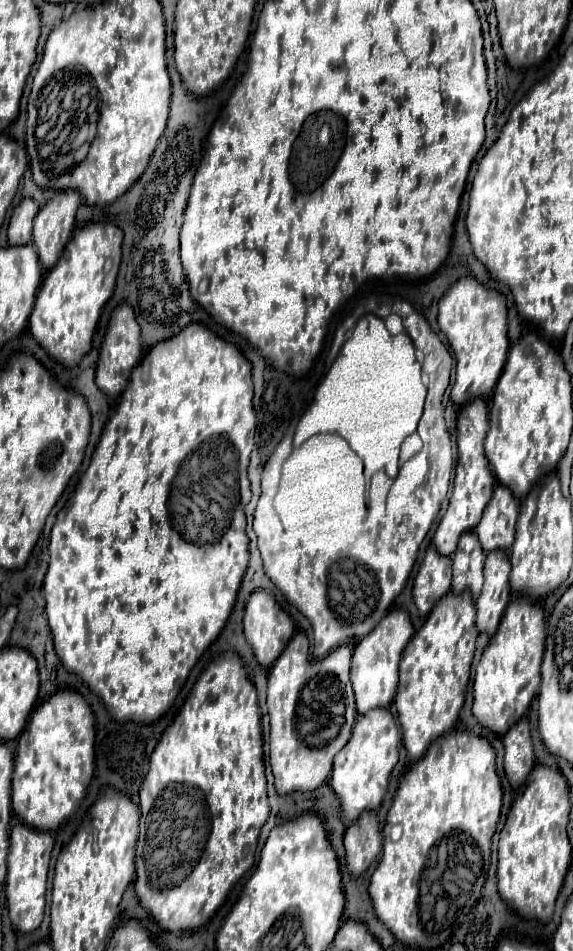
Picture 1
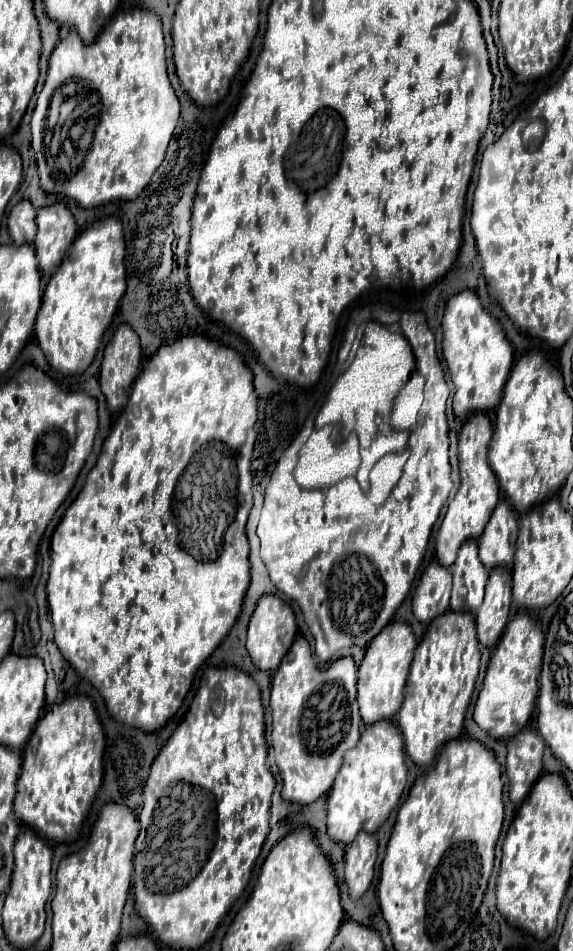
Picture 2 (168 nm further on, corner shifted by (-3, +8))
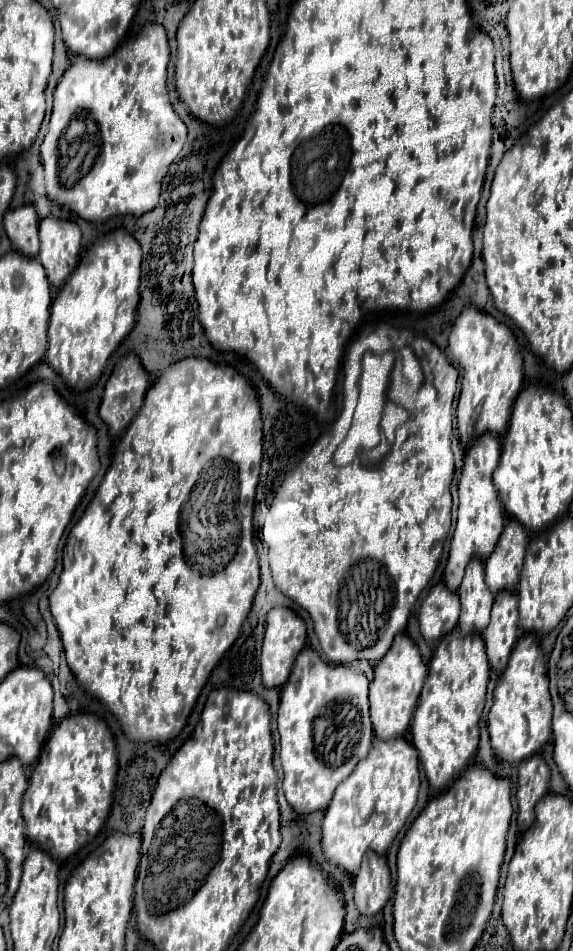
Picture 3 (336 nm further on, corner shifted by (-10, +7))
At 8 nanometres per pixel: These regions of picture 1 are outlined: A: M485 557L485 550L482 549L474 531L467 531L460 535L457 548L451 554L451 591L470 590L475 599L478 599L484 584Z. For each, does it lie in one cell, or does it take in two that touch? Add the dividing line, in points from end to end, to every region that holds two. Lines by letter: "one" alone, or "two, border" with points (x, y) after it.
A: one

